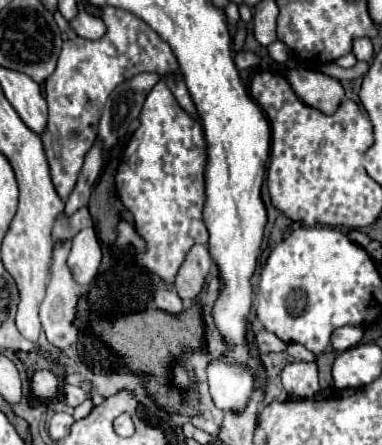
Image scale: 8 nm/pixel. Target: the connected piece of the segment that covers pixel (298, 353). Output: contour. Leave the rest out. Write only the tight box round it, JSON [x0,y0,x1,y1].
[287,343,315,361]

